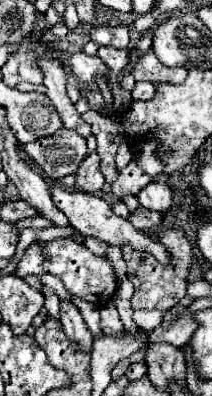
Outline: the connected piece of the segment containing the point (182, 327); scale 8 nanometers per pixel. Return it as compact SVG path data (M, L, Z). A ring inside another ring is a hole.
M191 312L171 326L153 328L149 332L149 344L167 342L167 344L173 344L179 348L181 344L185 344L185 340L189 340L189 332L193 332L193 314Z

